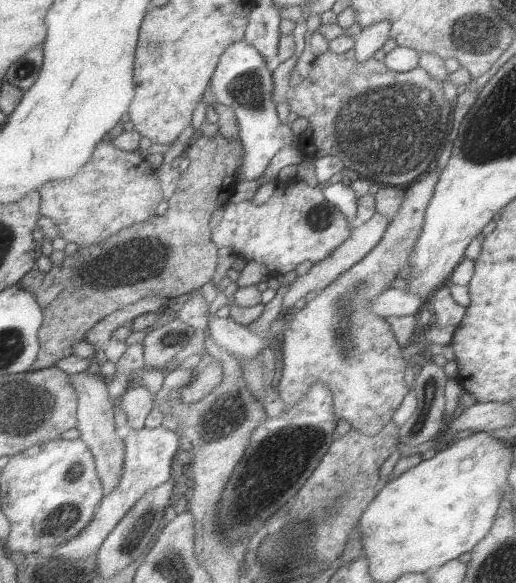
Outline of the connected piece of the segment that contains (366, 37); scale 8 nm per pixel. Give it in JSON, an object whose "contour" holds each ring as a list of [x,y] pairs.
{"contour":[[[384,20],[384,22],[376,22],[368,28],[362,30],[362,34],[356,38],[356,44],[354,44],[354,58],[356,62],[366,62],[370,58],[374,58],[374,54],[378,50],[384,48],[384,44],[390,40],[392,36],[392,22],[390,20]]]}

